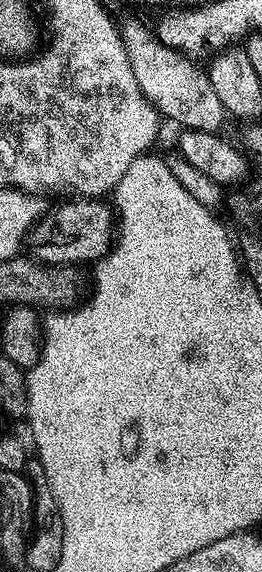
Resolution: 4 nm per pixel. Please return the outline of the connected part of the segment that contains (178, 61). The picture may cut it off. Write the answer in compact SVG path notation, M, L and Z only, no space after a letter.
M131 23L121 33L133 69L146 99L154 106L160 116L165 116L180 126L189 129L203 130L206 133L218 132L227 112L209 83L206 68L198 67L180 48L161 42L141 23Z

